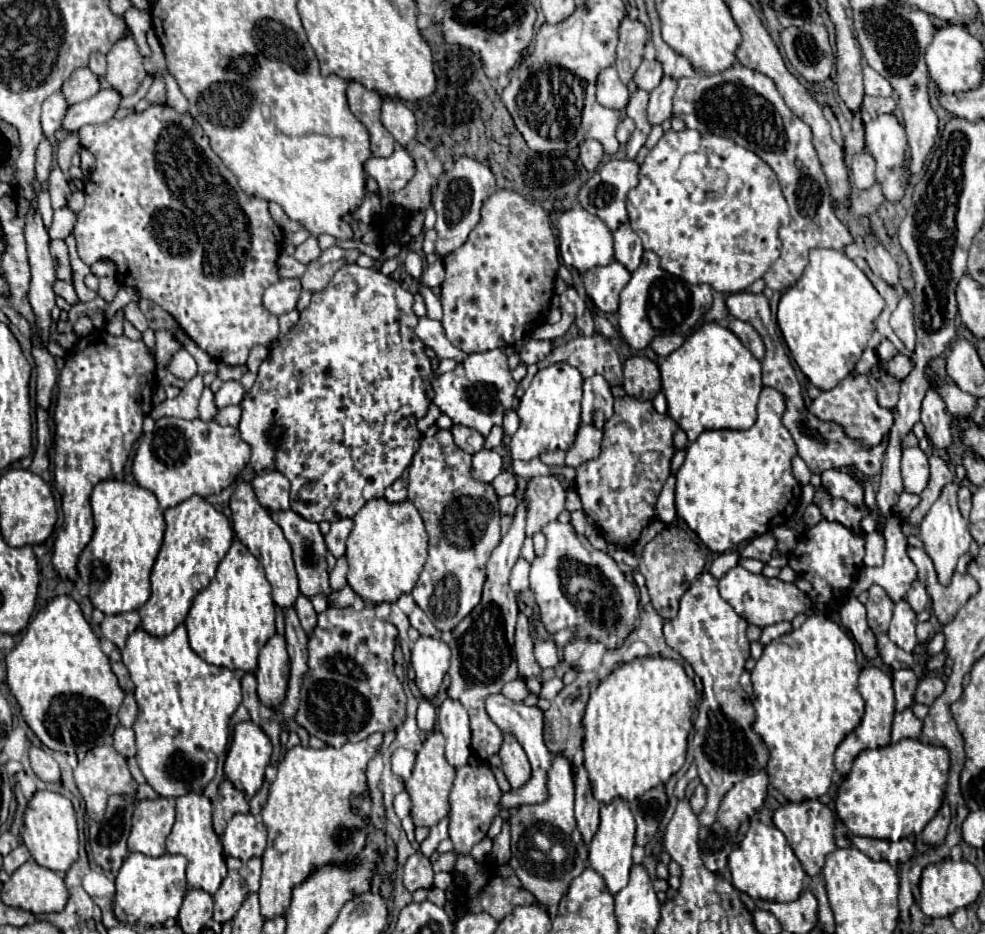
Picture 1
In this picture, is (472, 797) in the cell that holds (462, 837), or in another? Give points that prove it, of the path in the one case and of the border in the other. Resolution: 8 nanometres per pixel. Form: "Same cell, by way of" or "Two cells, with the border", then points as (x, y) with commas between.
Same cell, by way of (464, 817)

